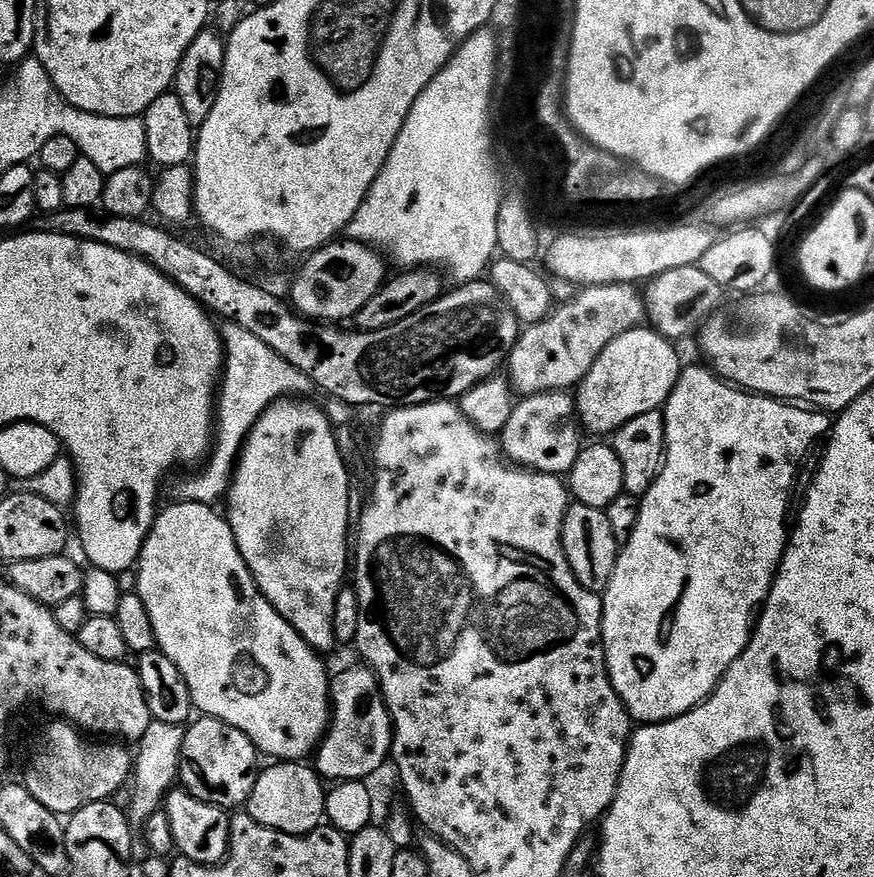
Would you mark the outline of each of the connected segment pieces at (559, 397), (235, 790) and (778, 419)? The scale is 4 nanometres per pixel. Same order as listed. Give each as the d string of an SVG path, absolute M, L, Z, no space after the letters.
M545 394L519 401L512 409L510 422L506 422L502 433L502 447L509 460L521 468L532 472L545 472L561 478L571 477L574 451L572 452L572 416L574 420L574 400L568 394Z
M202 716L185 731L178 780L188 787L185 788L187 795L225 810L236 810L247 803L253 792L258 775L257 759L256 747L240 730L221 720Z
M708 370L705 372L685 371L674 386L662 411L668 439L664 469L661 470L654 486L650 486L648 493L639 501L640 513L636 516L636 529L633 530L628 545L625 543L619 549L612 580L602 593L604 653L608 663L608 677L612 680L614 690L620 695L620 701L624 704L629 716L641 725L661 724L697 708L702 701L711 696L713 690L720 685L726 670L730 670L730 666L746 650L746 646L752 640L758 610L763 609L768 602L768 596L772 593L772 583L776 581L776 573L784 560L784 549L790 543L788 499L792 496L796 475L799 474L804 459L811 454L812 447L819 442L820 435L822 440L830 428L829 421L824 421L827 419L823 415L807 407L735 387Z

